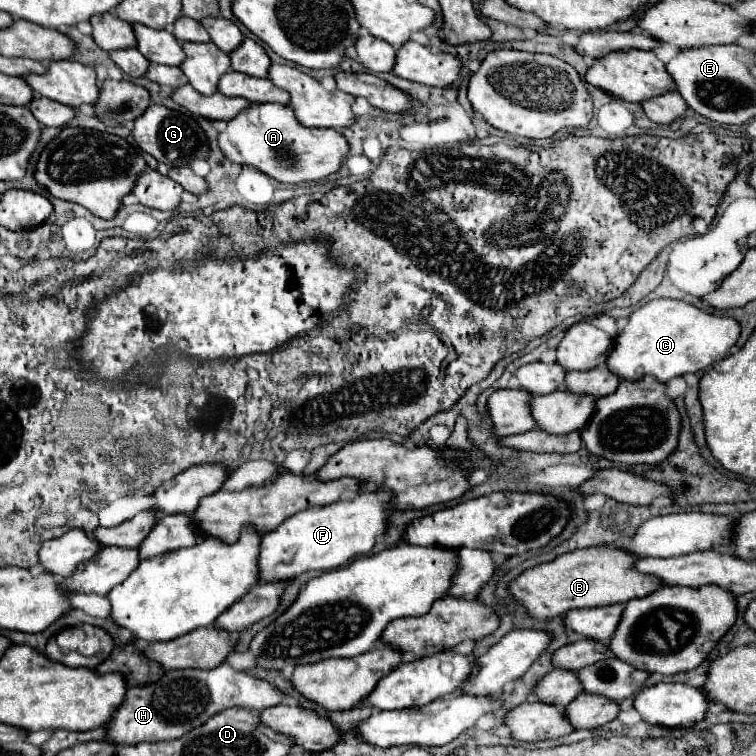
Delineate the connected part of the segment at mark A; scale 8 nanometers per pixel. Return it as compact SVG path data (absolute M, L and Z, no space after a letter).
M250 104L232 120L226 122L226 130L218 134L218 146L222 154L236 164L248 164L256 170L264 172L266 176L282 182L282 184L300 184L300 182L316 182L340 170L342 160L348 156L348 142L346 138L334 128L302 128L296 124L294 112L282 104Z

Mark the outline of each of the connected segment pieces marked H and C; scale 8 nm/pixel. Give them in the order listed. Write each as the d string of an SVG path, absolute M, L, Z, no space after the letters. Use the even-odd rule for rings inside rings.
M220 664L212 670L168 670L158 682L148 686L134 686L128 688L124 704L114 714L112 722L108 724L108 740L114 744L128 744L134 746L138 742L160 742L160 740L174 740L180 738L184 732L200 726L212 714L232 708L232 706L246 706L256 712L264 708L280 704L284 692L278 690L268 680L254 678L246 672L234 670L230 664Z
M652 300L642 308L638 308L636 312L632 312L628 324L614 342L606 366L624 380L638 380L646 374L652 374L660 382L668 382L674 376L700 372L710 364L722 360L728 354L728 350L736 344L738 336L740 336L740 324L730 316L714 316L682 300Z

